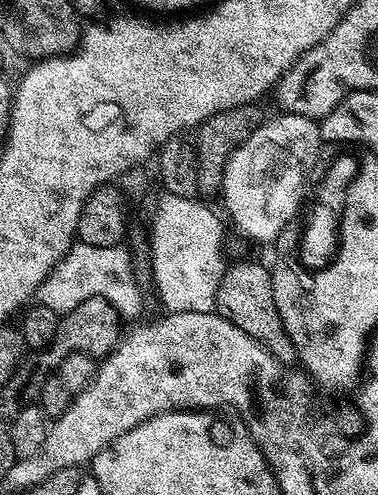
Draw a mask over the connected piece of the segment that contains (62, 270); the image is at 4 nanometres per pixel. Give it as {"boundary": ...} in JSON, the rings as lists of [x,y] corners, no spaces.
{"boundary":[[[77,241],[37,288],[35,301],[63,316],[92,297],[102,297],[117,309],[121,317],[136,315],[142,308],[142,292],[136,280],[132,256],[125,248],[122,244],[100,247]]]}

